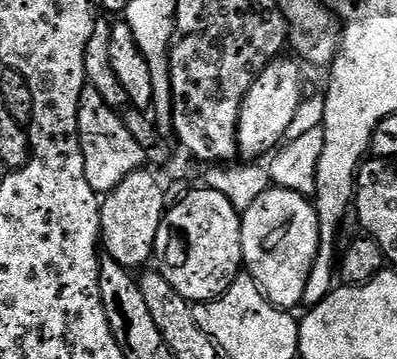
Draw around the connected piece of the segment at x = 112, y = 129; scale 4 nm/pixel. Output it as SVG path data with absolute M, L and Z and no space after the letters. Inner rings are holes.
M93 89L84 94L79 105L79 144L85 157L85 177L97 193L112 191L129 173L140 170L145 163L141 145L133 141L133 133L125 129L122 118Z

